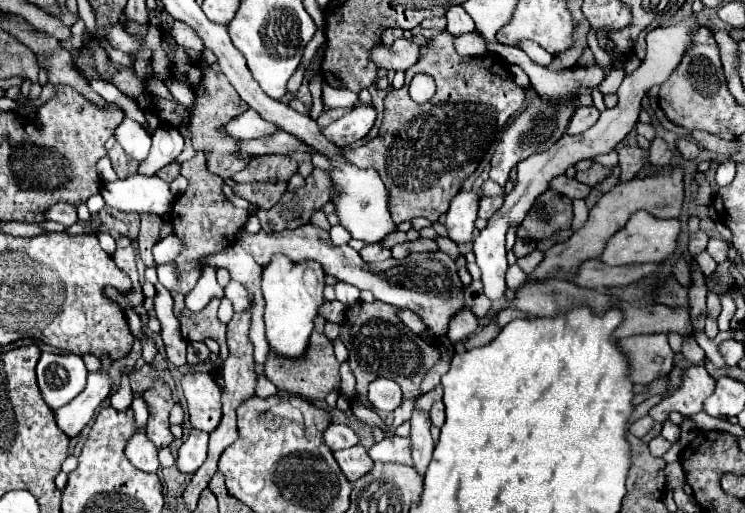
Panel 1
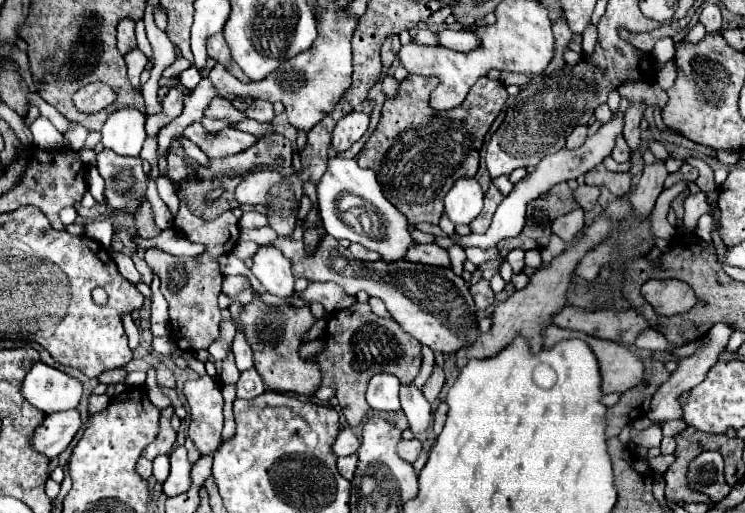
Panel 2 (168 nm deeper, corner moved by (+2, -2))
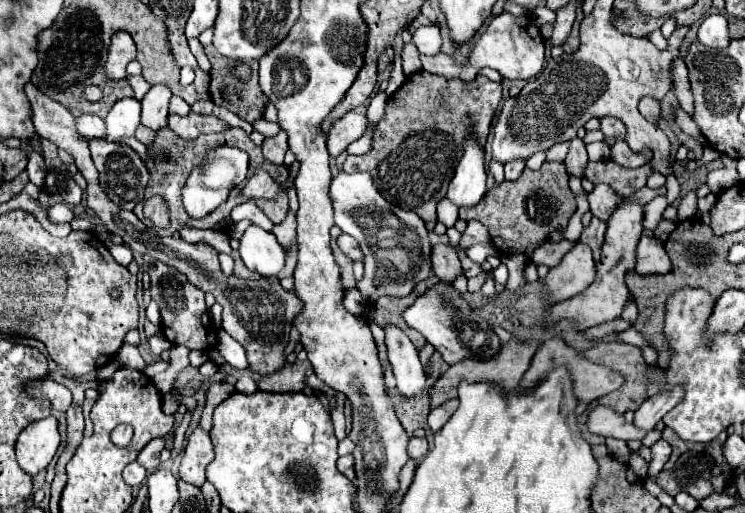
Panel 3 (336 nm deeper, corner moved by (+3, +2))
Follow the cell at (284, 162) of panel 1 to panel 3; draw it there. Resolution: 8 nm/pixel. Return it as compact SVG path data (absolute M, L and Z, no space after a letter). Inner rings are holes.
M280 130L276 136L266 138L262 142L262 154L264 154L264 158L274 162L274 164L282 164L286 150L288 150L288 142L286 142L286 132L284 130Z

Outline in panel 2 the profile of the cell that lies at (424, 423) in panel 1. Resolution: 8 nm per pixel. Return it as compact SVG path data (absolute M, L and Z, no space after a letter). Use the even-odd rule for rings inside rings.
M401 384L399 400L401 400L401 410L405 412L405 416L409 420L409 428L415 432L415 438L423 438L421 432L427 432L429 420L431 420L431 406L429 406L427 398L413 384L409 384L409 386Z

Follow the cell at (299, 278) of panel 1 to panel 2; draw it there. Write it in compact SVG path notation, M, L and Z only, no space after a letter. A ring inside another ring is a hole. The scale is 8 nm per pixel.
M263 244L253 254L253 276L265 286L269 294L277 298L289 298L293 294L293 274L291 262L271 244Z

